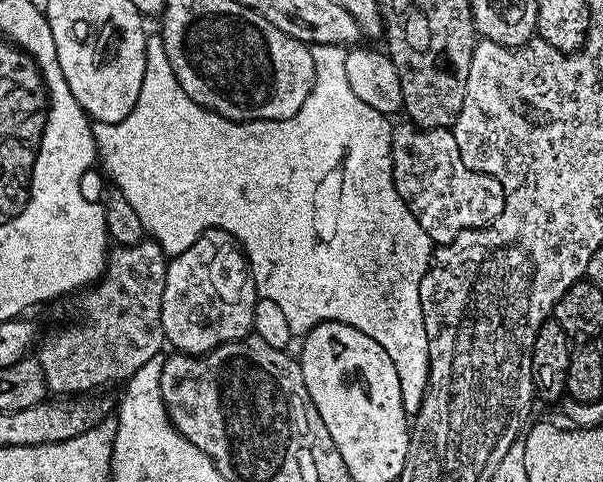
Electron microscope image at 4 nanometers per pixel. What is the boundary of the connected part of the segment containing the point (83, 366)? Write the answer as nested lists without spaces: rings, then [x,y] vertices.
[[[143,241],[131,247],[115,246],[109,252],[101,279],[81,292],[78,320],[68,324],[63,331],[41,336],[42,348],[36,351],[36,358],[44,373],[47,392],[54,394],[55,391],[58,397],[82,397],[85,391],[94,391],[97,387],[110,387],[113,383],[122,385],[132,377],[132,373],[136,373],[136,369],[140,369],[140,365],[163,354],[162,347],[167,346],[162,324],[166,265],[162,250],[153,241]]]

